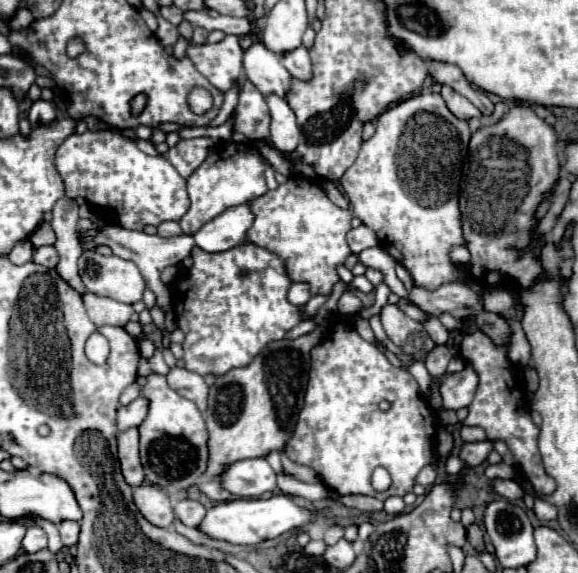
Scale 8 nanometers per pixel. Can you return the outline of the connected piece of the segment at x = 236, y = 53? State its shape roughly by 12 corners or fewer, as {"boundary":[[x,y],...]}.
{"boundary":[[244,36],[188,46],[186,54],[212,86],[226,92],[242,72]]}

